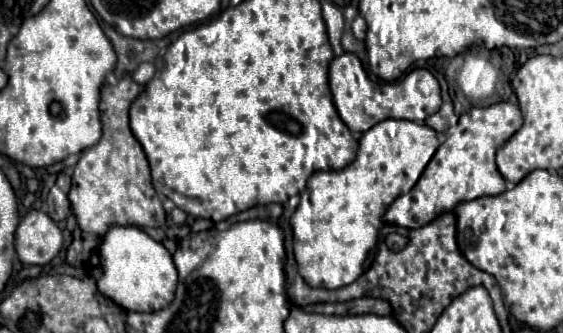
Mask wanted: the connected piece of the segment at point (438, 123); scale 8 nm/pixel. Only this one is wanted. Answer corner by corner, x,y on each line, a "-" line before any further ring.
437,112
437,114
429,116
429,118
425,120
425,124
427,124
427,126
431,126
433,130
437,130
437,132
445,132
445,130
449,128
449,118
447,118
447,116
443,116
441,112

